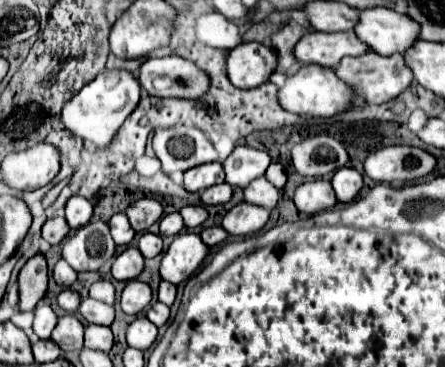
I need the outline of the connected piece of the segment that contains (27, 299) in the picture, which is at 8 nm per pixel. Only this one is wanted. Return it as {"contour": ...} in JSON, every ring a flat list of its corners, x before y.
{"contour":[[43,254,33,256,19,272,19,310,31,312,47,290,47,262]]}

